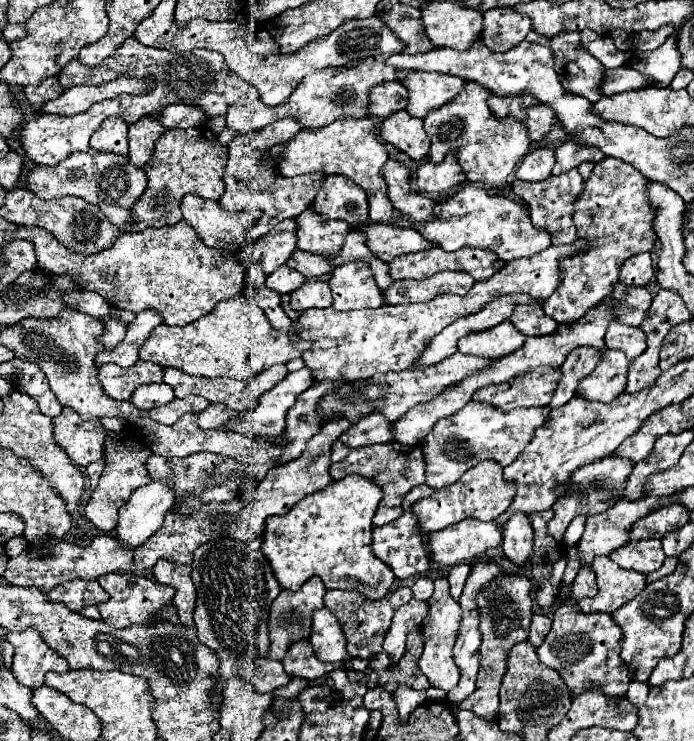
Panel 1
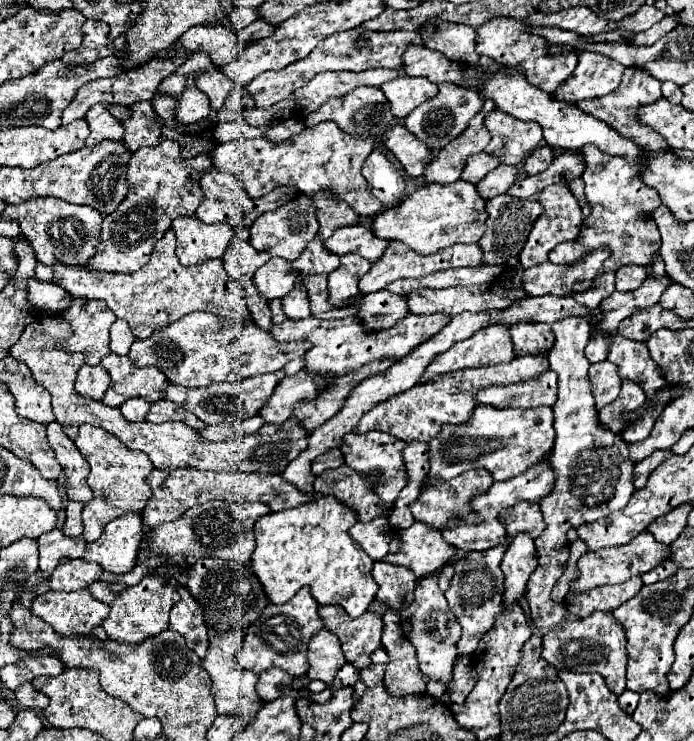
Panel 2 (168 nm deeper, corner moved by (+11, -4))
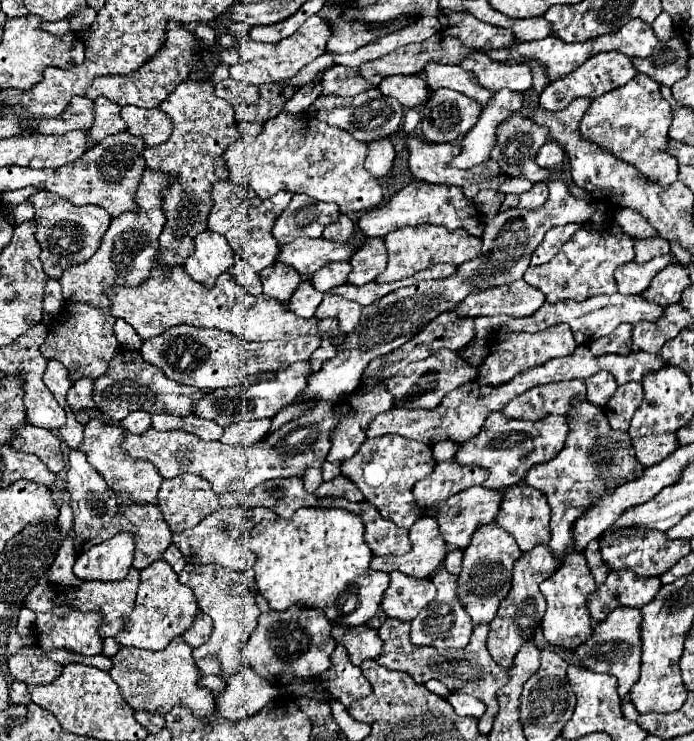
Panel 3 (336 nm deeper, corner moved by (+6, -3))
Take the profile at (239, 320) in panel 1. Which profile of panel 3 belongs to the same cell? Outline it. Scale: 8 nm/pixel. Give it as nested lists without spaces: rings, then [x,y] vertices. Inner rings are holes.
[[[176,325],[164,331],[162,335],[144,341],[140,353],[150,365],[162,369],[166,377],[182,385],[192,385],[198,389],[218,389],[218,387],[242,385],[246,377],[254,373],[256,375],[280,373],[296,361],[308,361],[318,347],[320,347],[320,339],[316,335],[304,335],[286,343],[278,343],[278,341],[250,343],[220,329]]]

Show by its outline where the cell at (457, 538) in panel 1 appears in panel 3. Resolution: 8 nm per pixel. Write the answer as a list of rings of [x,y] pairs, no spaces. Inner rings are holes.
[[[422,515],[414,527],[410,527],[412,551],[402,557],[374,557],[370,567],[390,573],[402,571],[410,577],[432,577],[446,557],[446,541],[440,537],[438,523],[430,515]]]

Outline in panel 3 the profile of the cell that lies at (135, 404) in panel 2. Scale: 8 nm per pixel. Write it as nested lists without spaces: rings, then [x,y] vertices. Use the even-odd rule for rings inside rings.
[[[134,411],[126,419],[122,419],[120,423],[122,423],[124,429],[140,435],[140,433],[146,433],[148,427],[150,427],[150,413],[146,413],[146,411]]]

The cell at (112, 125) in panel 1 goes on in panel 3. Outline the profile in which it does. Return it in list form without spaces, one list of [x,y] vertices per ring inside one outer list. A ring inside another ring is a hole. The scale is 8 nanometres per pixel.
[[[98,97],[98,101],[94,101],[94,123],[90,127],[90,137],[100,143],[108,135],[122,131],[126,131],[126,123],[120,117],[120,105],[106,97]]]

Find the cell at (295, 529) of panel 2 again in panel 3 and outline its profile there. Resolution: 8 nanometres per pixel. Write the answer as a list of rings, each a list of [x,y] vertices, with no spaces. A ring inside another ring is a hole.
[[[302,507],[288,523],[286,519],[278,519],[266,525],[258,523],[250,533],[250,547],[258,555],[258,561],[254,565],[258,591],[274,611],[286,611],[290,605],[320,607],[332,623],[356,627],[364,625],[376,615],[382,595],[388,589],[388,575],[370,567],[372,551],[364,543],[362,519],[358,519],[358,515],[354,513],[348,513],[346,509]]]

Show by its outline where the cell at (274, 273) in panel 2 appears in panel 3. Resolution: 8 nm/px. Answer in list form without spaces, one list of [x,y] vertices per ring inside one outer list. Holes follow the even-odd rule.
[[[274,263],[260,271],[264,293],[278,301],[288,301],[294,293],[294,289],[300,285],[300,273],[294,271],[294,267],[284,263]]]

